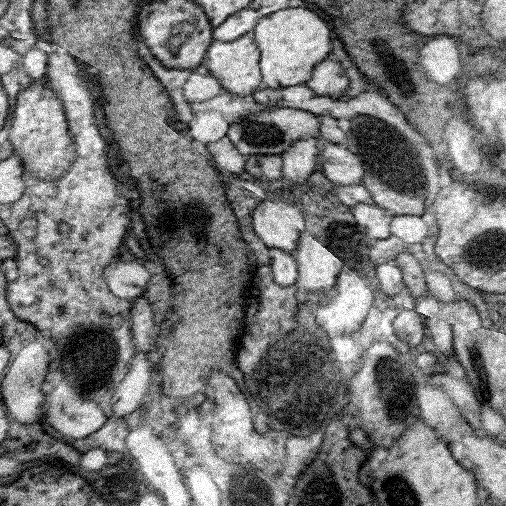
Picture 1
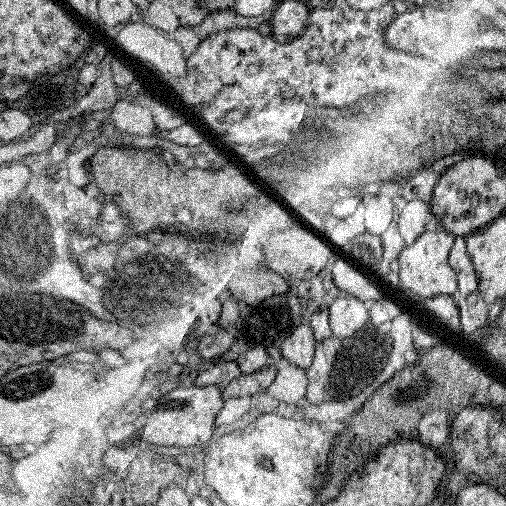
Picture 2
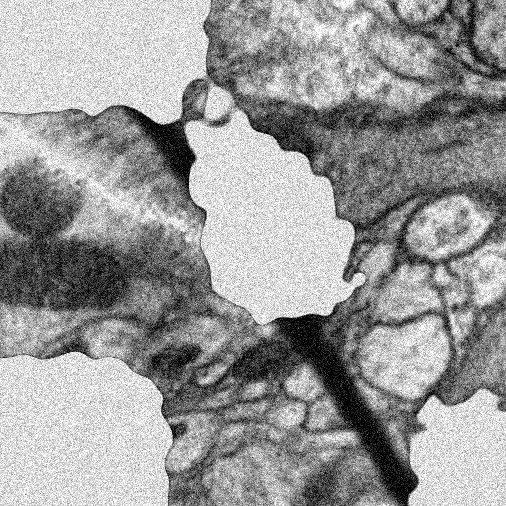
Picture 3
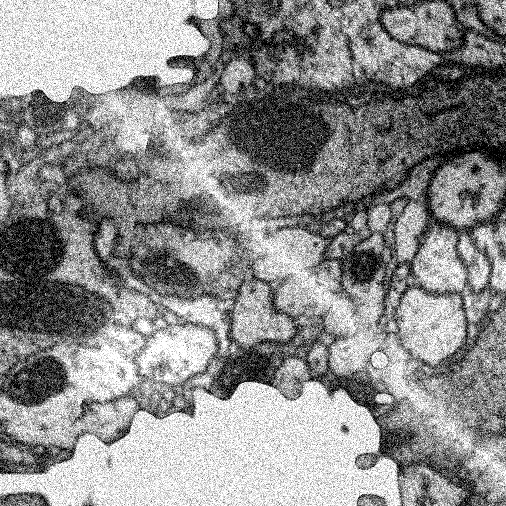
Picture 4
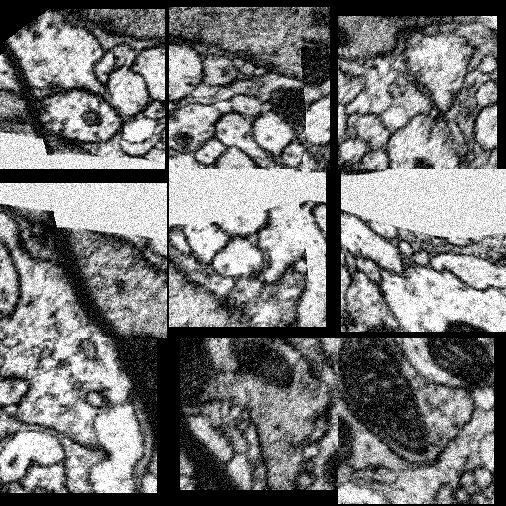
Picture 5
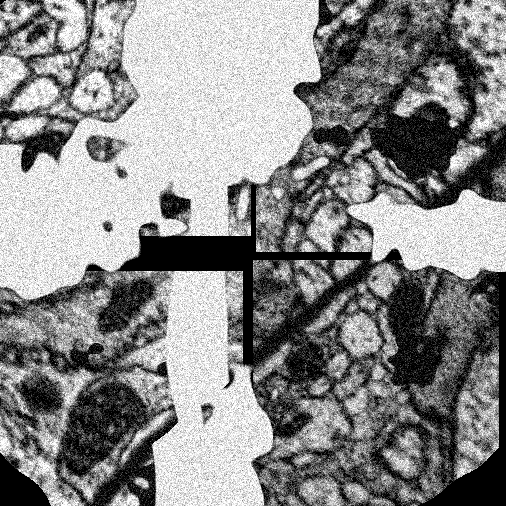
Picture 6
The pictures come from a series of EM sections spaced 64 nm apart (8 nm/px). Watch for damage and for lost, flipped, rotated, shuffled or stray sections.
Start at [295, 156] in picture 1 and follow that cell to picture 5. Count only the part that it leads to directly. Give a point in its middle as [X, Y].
[233, 128]

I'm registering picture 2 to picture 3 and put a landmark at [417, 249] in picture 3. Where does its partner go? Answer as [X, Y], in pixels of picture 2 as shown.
[442, 219]

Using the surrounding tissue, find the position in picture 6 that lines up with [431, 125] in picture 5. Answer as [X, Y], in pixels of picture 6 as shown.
[332, 439]

